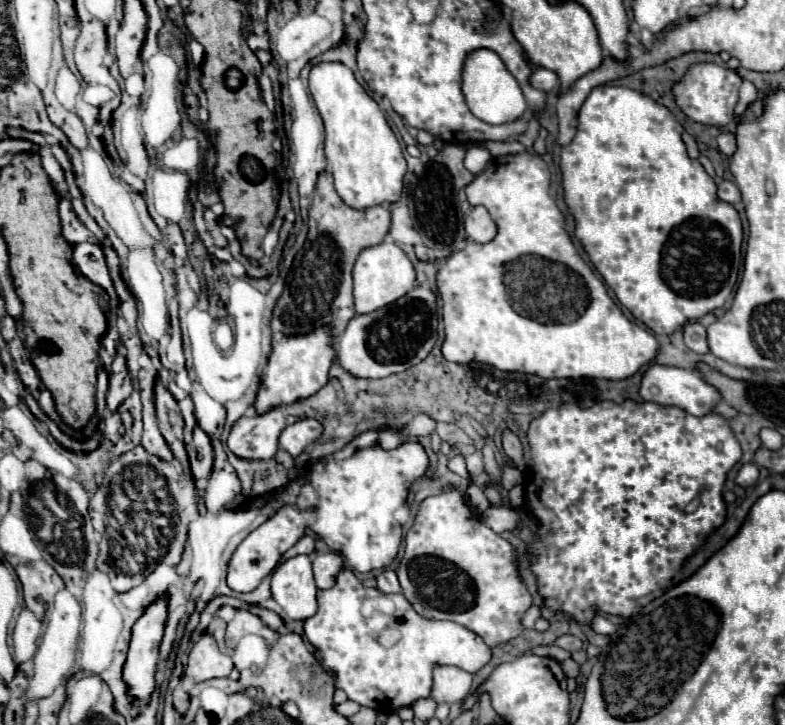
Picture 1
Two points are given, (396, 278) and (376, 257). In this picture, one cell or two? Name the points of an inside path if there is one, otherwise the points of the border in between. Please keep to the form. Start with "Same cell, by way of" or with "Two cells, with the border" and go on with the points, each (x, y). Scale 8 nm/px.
Same cell, by way of (381, 270)

